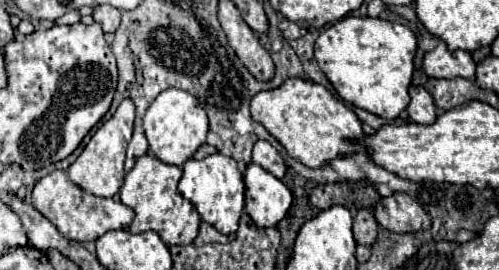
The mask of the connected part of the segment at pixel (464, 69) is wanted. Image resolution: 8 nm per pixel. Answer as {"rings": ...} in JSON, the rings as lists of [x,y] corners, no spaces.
{"rings":[[[439,42],[433,52],[425,54],[423,60],[423,70],[431,78],[469,78],[475,80],[475,68],[477,64],[473,62],[471,54],[465,50],[449,52],[445,42]]]}

